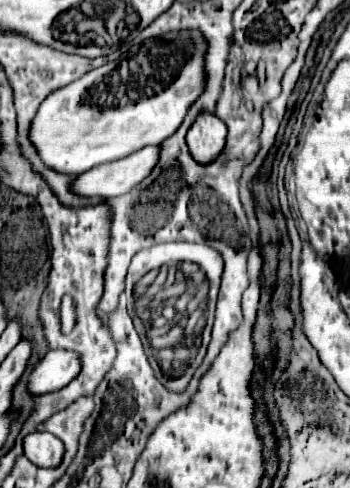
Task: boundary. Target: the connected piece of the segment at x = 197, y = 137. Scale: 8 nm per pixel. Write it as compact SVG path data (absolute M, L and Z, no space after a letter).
M200 112L186 134L186 142L194 160L206 164L224 148L226 126L214 112Z

